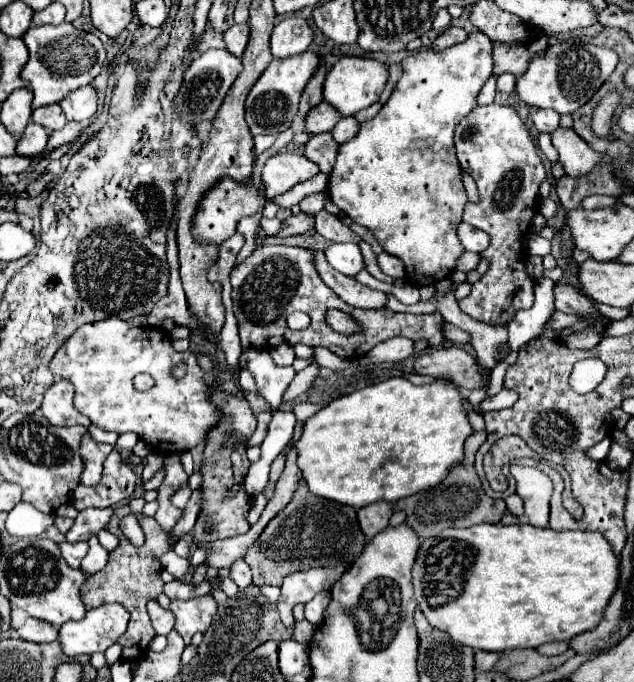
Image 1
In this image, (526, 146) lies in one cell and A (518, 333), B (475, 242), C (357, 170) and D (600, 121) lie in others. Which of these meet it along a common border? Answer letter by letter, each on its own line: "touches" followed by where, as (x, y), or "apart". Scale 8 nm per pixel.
A: touches (525, 308)
B: touches (481, 230)
C: touches (453, 139)
D: apart

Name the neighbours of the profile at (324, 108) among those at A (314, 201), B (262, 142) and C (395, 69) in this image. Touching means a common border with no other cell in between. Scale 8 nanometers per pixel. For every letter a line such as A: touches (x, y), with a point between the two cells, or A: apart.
A: apart
B: apart
C: apart

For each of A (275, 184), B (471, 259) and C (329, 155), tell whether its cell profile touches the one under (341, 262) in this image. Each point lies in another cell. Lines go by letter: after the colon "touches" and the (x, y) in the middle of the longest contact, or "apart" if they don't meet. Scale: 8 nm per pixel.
A: apart
B: apart
C: apart

